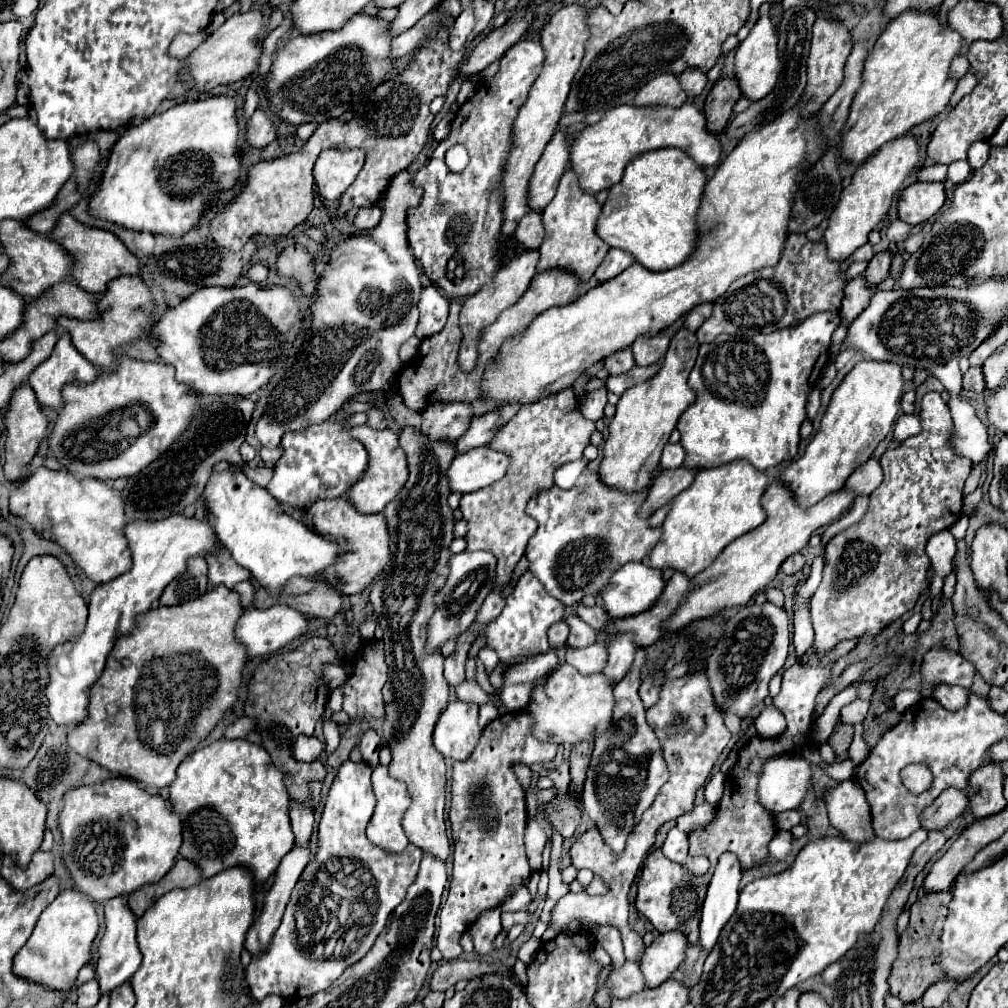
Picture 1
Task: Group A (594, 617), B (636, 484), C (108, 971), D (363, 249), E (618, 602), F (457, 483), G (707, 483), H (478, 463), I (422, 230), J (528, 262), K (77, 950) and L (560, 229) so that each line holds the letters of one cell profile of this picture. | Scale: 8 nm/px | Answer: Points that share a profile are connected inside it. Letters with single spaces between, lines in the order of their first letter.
A
B
C
D
E
F H
G
I
J
K
L

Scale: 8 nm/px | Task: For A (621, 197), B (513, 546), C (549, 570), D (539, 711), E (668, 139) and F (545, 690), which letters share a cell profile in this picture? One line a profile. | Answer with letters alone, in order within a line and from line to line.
A
B
C
D F
E

